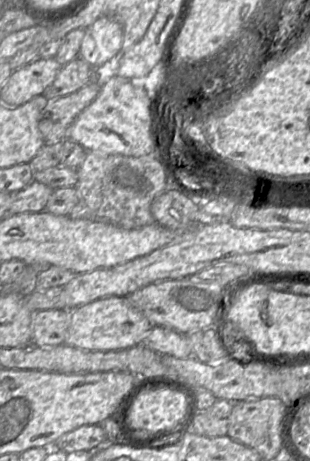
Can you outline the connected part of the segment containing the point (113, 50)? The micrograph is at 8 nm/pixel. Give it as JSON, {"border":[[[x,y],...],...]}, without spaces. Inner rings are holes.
{"border":[[[102,16],[85,29],[79,57],[92,67],[100,67],[115,56],[120,56],[123,28],[114,17]]]}

